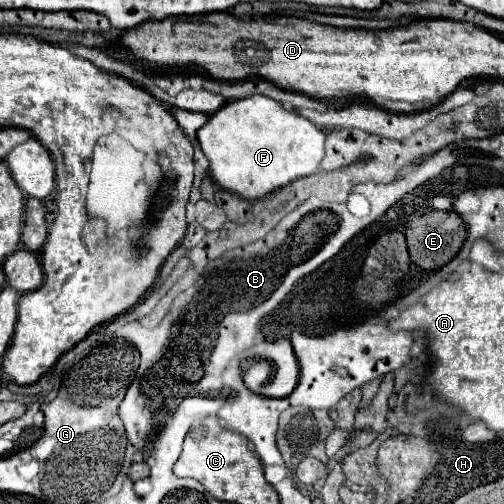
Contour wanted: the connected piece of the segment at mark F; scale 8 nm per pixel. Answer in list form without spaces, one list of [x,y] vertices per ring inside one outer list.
[[[259,94],[225,104],[199,128],[197,142],[209,160],[211,178],[245,200],[259,200],[301,176],[315,174],[325,154],[323,130]]]

